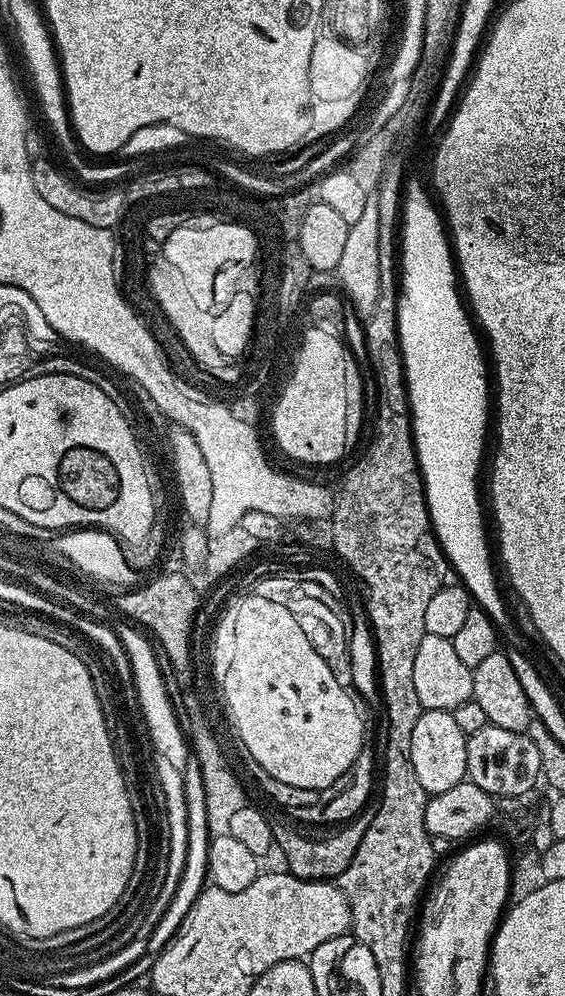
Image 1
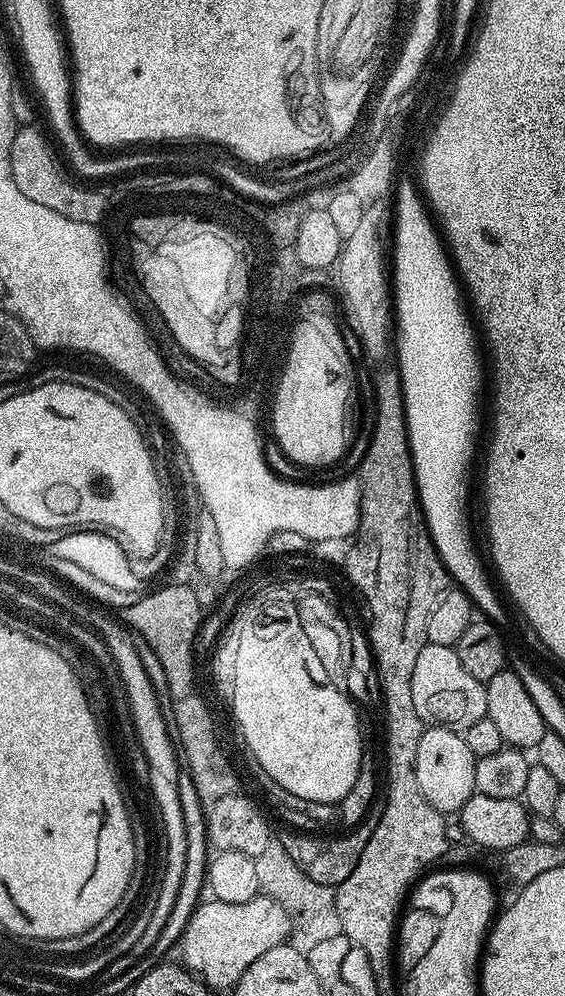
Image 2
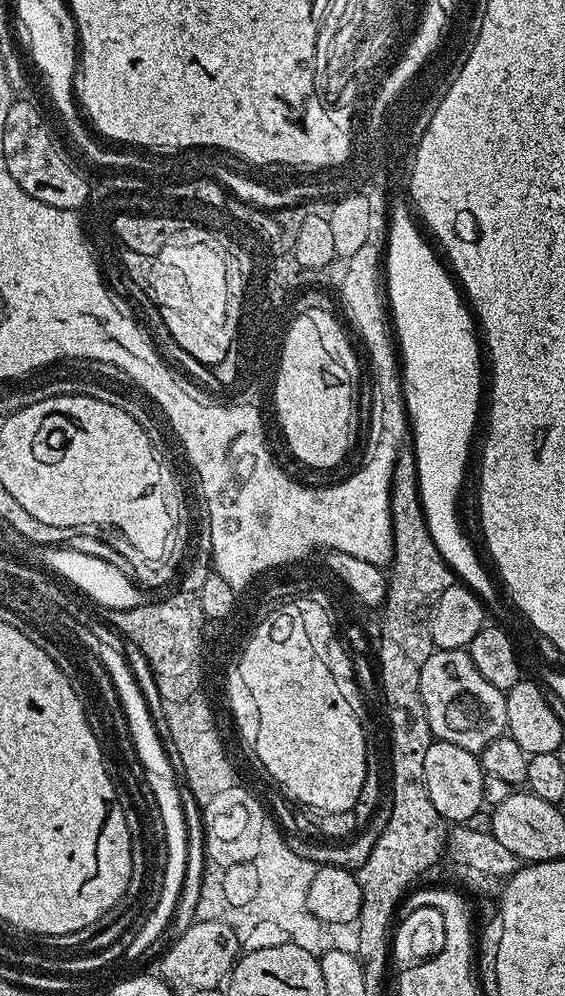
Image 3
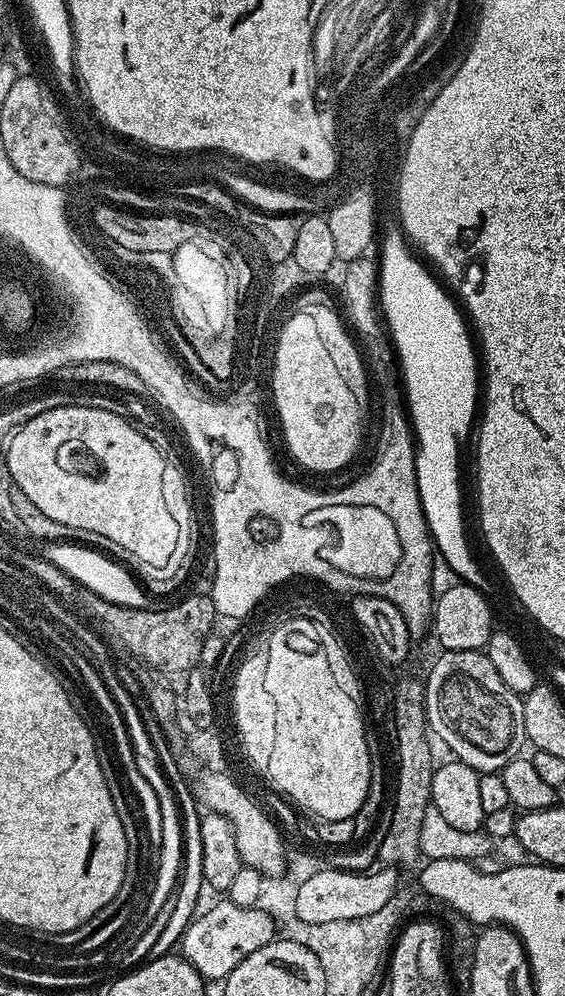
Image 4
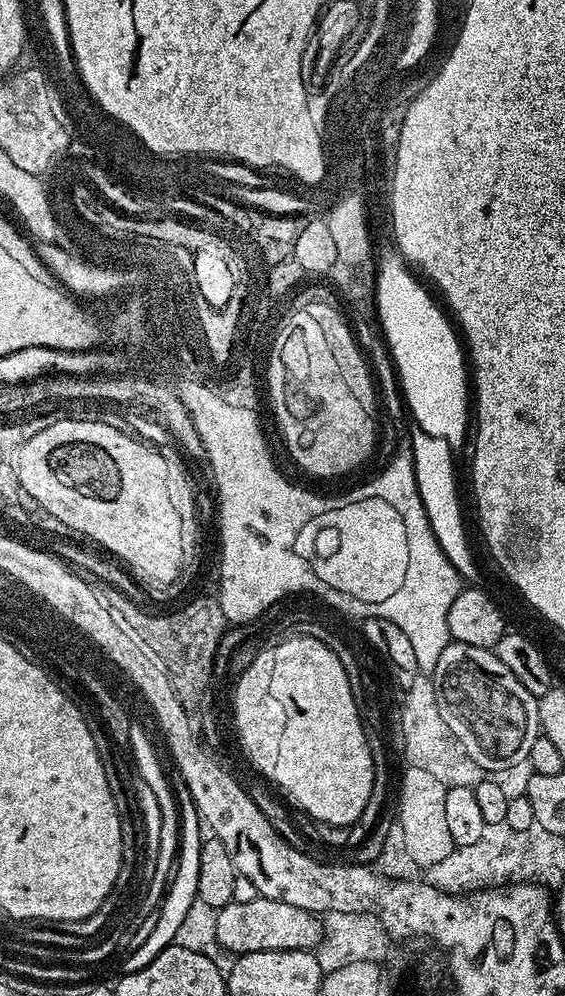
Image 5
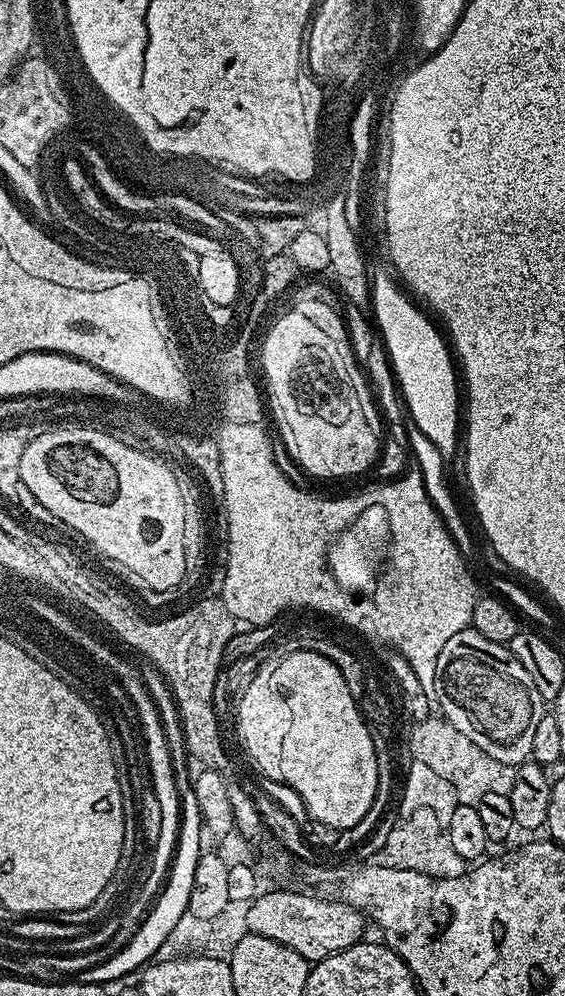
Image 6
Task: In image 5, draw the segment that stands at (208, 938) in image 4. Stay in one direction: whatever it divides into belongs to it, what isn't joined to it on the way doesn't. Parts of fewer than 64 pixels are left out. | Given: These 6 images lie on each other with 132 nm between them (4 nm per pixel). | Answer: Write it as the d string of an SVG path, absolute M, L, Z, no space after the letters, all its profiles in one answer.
M259 898L247 903L232 901L215 915L216 944L232 952L231 954L274 950L306 952L315 949L324 937L324 925L319 915L298 906L290 906L290 902L281 900Z

